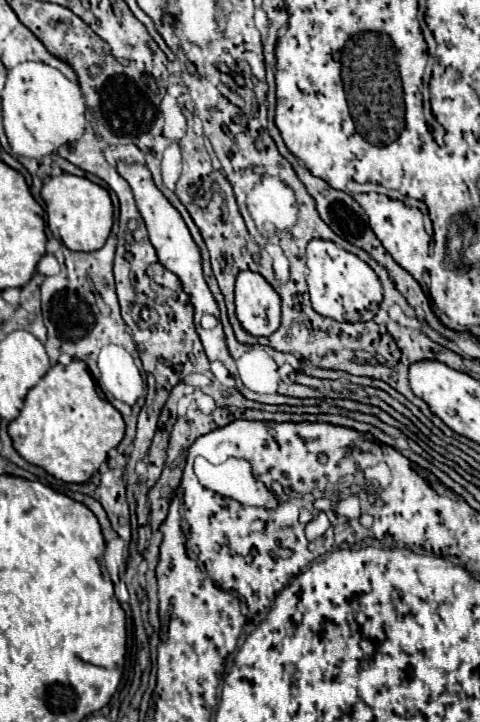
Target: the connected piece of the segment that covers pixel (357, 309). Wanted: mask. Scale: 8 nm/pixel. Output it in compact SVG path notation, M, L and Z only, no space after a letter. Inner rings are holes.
M310 241L306 249L306 265L310 269L308 289L310 301L316 313L324 317L332 317L336 321L368 321L378 313L378 305L382 301L382 285L376 273L360 261L356 255L344 251L332 241Z

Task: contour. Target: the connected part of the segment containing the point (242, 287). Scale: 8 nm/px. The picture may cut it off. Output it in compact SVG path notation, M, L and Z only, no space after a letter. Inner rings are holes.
M244 271L236 279L236 317L254 337L270 337L280 327L280 297L258 273Z

